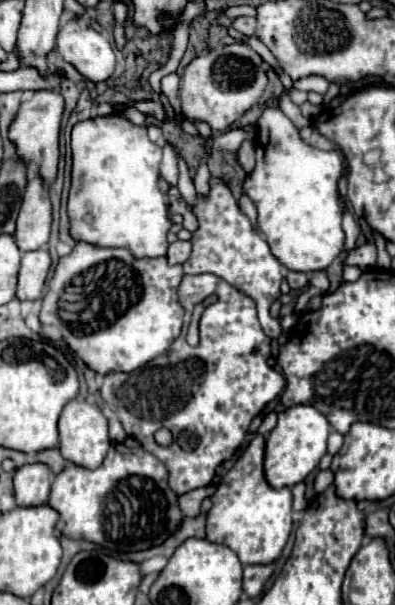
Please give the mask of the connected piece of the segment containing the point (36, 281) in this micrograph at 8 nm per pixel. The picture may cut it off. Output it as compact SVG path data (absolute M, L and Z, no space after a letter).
M47 249L27 251L21 257L21 269L19 269L19 285L17 285L17 297L21 301L25 299L39 299L43 295L45 279L51 269L51 257Z

